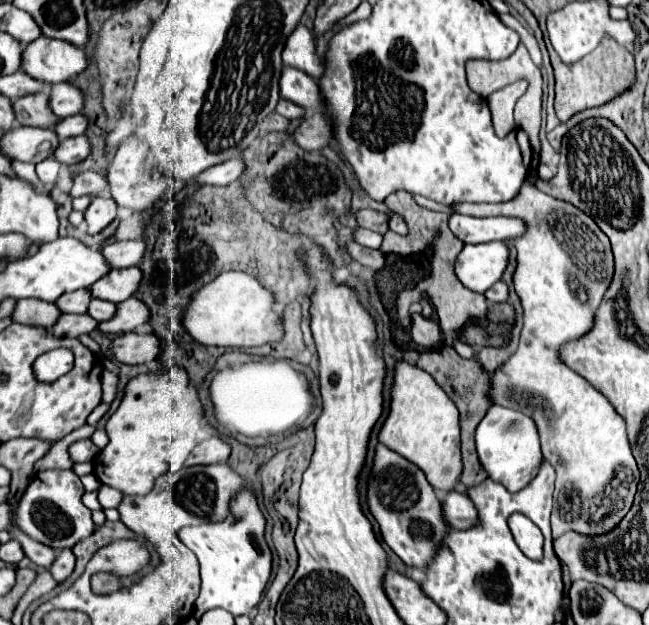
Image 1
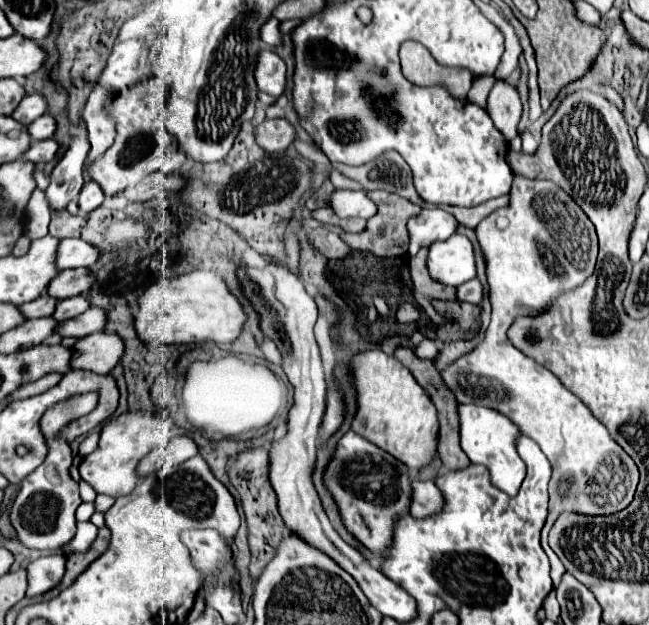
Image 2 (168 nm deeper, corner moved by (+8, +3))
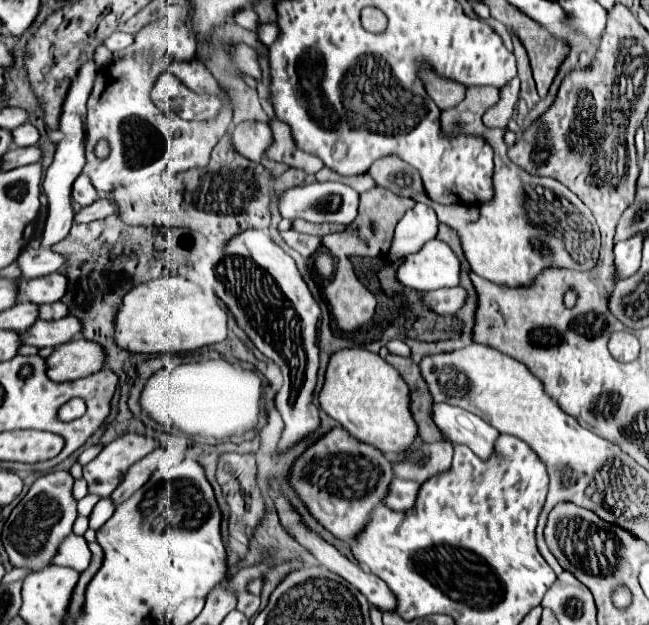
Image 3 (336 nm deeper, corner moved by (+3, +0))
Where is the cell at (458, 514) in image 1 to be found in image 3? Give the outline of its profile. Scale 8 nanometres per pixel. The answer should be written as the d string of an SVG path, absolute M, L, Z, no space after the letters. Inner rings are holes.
M394 478L390 484L390 492L384 500L384 504L396 512L406 512L416 504L416 496L418 496L420 486L416 486L410 480L398 480Z

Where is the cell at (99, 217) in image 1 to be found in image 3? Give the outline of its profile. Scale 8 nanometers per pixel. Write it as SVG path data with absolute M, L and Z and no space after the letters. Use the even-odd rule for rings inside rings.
M80 174L78 180L74 182L72 200L78 202L80 206L90 206L92 202L98 200L98 192L96 192L96 188L92 188L92 182L88 180L86 174Z

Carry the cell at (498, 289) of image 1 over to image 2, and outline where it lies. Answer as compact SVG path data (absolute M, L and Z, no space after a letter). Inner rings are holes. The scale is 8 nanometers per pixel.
M471 279L471 281L457 287L457 301L477 305L477 303L481 303L481 297L483 297L483 289L477 279Z

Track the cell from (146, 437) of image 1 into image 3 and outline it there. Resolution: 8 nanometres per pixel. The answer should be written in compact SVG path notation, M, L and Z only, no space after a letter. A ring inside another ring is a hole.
M126 432L124 436L112 440L102 448L98 458L84 466L84 480L88 482L88 492L98 494L100 498L110 496L116 486L120 486L128 468L142 460L158 448L158 442L136 432Z

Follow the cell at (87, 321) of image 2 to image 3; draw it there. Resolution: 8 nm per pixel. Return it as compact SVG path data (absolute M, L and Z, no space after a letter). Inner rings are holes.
M66 316L52 322L38 320L32 328L28 328L22 334L22 340L24 344L44 348L44 346L66 344L78 336L80 336L80 320L76 320L76 316Z

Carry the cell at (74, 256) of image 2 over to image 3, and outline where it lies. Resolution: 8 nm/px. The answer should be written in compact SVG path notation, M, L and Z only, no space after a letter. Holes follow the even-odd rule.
M24 248L16 260L22 268L22 276L28 276L28 278L46 276L62 270L64 266L64 256L58 256L52 248L42 248L42 250Z

